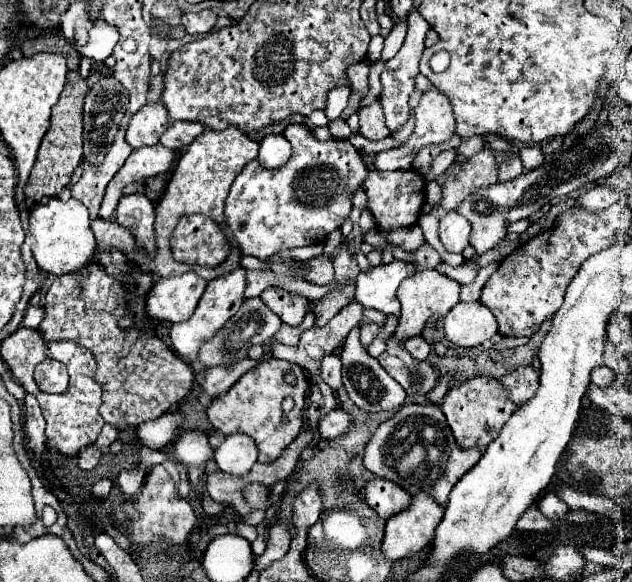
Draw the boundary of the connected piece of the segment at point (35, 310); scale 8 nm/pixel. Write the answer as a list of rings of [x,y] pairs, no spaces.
[[[29,305],[27,311],[25,311],[25,319],[23,319],[23,325],[25,327],[31,327],[31,329],[37,329],[41,325],[45,317],[45,311],[41,305]]]

